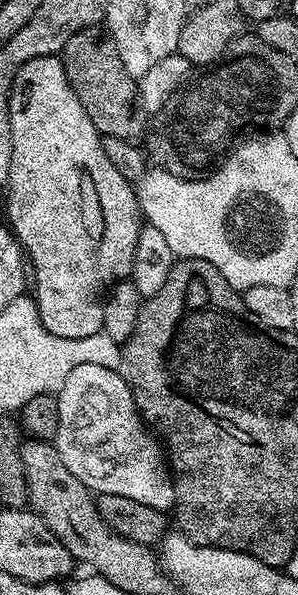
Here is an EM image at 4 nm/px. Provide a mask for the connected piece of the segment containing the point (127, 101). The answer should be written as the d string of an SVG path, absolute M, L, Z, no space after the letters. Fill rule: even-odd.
M102 27L86 28L73 34L73 38L65 42L61 59L73 94L77 94L81 106L85 106L85 114L89 114L100 136L122 136L131 144L139 144L142 136L144 139L148 135L149 116L139 102L136 77L125 70L117 46Z

